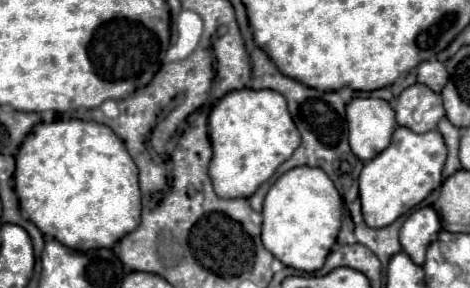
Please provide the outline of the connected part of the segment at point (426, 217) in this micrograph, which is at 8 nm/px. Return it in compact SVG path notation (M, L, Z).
M421 207L405 219L401 233L399 233L399 241L403 245L403 251L417 265L423 265L427 245L431 241L435 241L439 231L441 231L441 221L439 221L439 215L435 213L435 209L433 207Z

